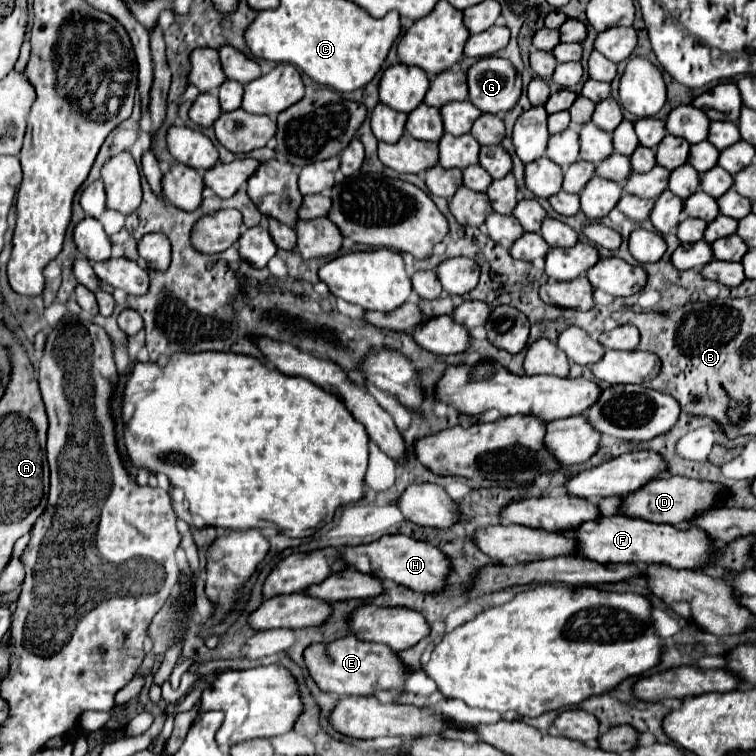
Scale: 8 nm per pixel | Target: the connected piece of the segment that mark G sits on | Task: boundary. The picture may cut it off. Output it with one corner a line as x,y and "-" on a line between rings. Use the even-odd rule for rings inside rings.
483,57
467,71
469,101
481,109
481,113
511,111
521,93
523,83
515,67
501,57

